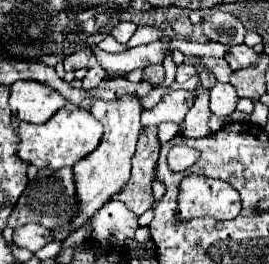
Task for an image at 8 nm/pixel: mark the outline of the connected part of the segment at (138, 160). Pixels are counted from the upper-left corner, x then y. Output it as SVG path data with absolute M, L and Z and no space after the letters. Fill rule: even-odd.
M156 127L142 129L136 153L132 157L132 177L122 187L122 191L114 197L128 205L130 211L142 215L146 209L152 207L152 181L154 181L154 167L158 157L158 137Z

